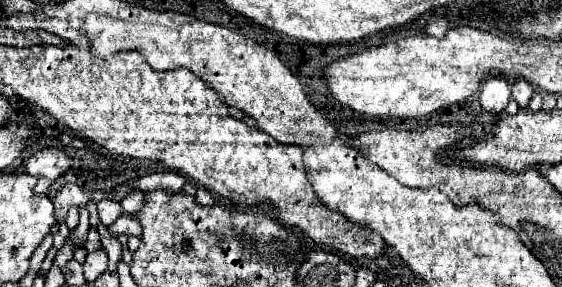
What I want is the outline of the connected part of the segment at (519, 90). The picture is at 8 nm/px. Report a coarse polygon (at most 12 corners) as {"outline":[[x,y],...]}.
{"outline":[[523,79],[511,85],[513,99],[519,107],[527,107],[533,87]]}

